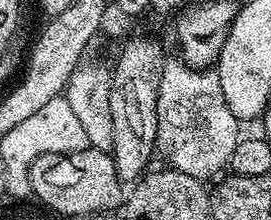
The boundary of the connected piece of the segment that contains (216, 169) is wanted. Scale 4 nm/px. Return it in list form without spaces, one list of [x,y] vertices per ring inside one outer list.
[[[167,60],[164,64],[165,79],[165,136],[167,132],[167,158],[170,169],[185,172],[207,180],[210,174],[222,175],[228,169],[233,148],[241,137],[240,119],[229,112],[221,80],[214,69],[204,71],[188,66],[182,60]]]

